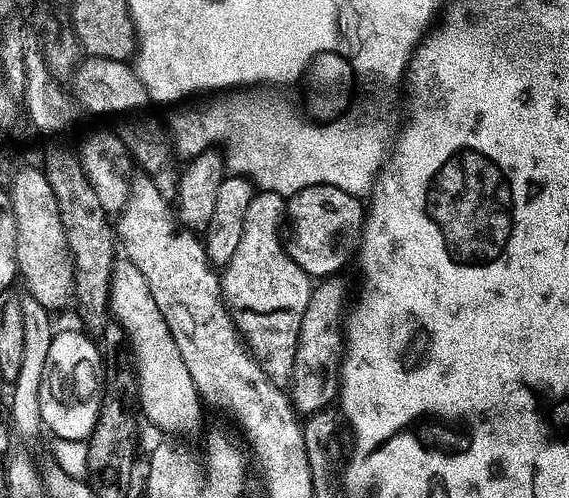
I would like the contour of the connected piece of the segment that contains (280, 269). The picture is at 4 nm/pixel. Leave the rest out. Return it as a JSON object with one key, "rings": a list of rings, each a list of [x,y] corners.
{"rings":[[[265,190],[262,197],[255,202],[254,208],[250,213],[250,220],[247,223],[247,231],[244,239],[241,241],[237,253],[234,258],[227,261],[226,272],[223,271],[221,282],[224,298],[230,298],[230,302],[238,308],[254,308],[260,312],[270,312],[276,308],[294,308],[298,312],[302,312],[302,308],[306,306],[308,300],[308,282],[303,268],[291,258],[284,243],[284,238],[280,236],[280,226],[285,223],[287,217],[287,199],[275,190]]]}

